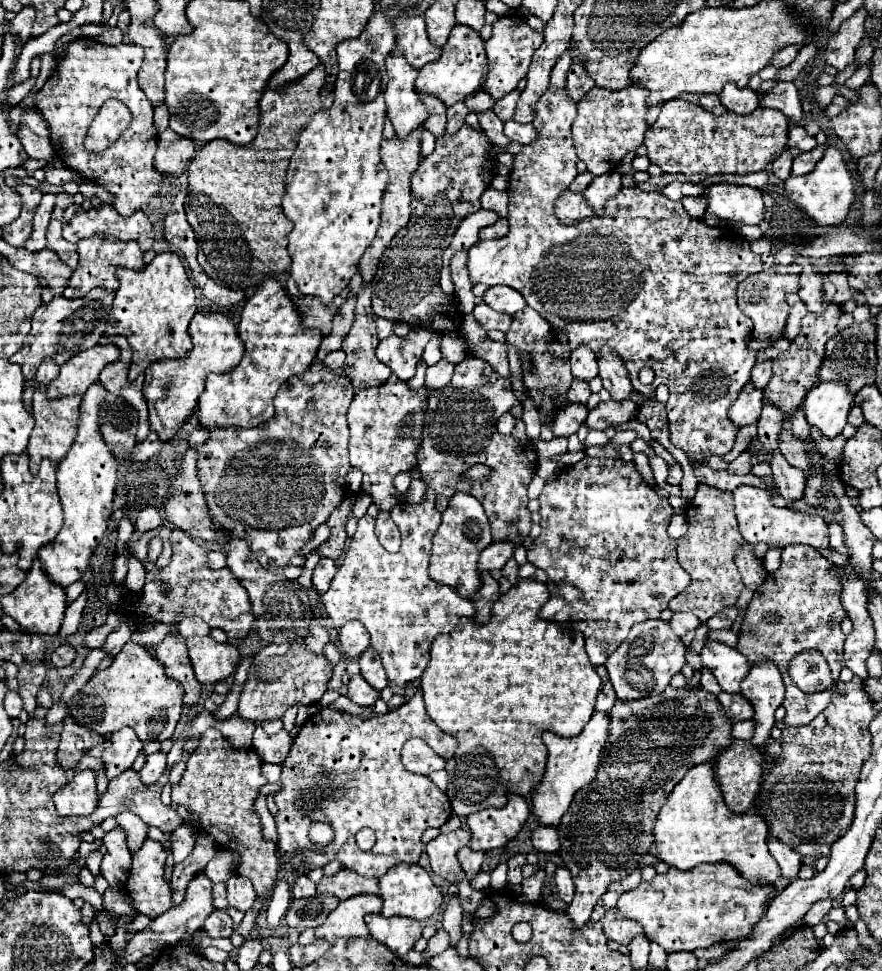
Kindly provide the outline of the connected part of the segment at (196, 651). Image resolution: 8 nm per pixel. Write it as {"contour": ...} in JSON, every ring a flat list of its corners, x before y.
{"contour":[[210,636,188,638,188,656,200,684,226,680,240,664,240,650,232,644,220,644]]}

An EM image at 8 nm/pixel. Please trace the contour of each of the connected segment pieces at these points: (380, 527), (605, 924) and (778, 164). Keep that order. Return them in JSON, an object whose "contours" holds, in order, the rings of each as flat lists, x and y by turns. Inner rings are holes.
{"contours":[[[382,512,376,518,376,536,380,540,380,544,388,550,388,552,396,552,402,544,400,538,400,530,396,528,396,524,390,518,390,512]],[[608,910,606,916,600,920,600,924,604,928,606,938,618,944,630,944,630,940,636,934,642,934,642,926,638,922,620,916,616,910]],[[784,148,776,160,772,162,772,172,780,178,780,180,786,180,790,176,790,168,792,168,792,154,788,148]]]}

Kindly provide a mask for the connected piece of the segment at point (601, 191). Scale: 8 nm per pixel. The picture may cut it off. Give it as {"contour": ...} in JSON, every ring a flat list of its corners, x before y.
{"contour":[[614,170,610,174,596,176,592,180,592,184,586,188,584,198,588,200,588,204,592,206,592,210,594,210,596,216,604,216,606,202,610,198,614,198,620,192,620,188,622,188,622,184,620,184,620,172]]}

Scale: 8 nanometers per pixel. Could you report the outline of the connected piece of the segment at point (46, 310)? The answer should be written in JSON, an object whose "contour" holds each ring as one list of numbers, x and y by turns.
{"contour":[[94,288,84,298,76,298,76,300,54,296,48,304,42,304,34,312,28,342,10,360,22,366,26,380,32,380,44,356,52,356,56,364,64,364,78,352,96,346,106,330,104,324,106,324,106,318,110,316,112,300,114,300,114,290,106,290,106,288]]}

